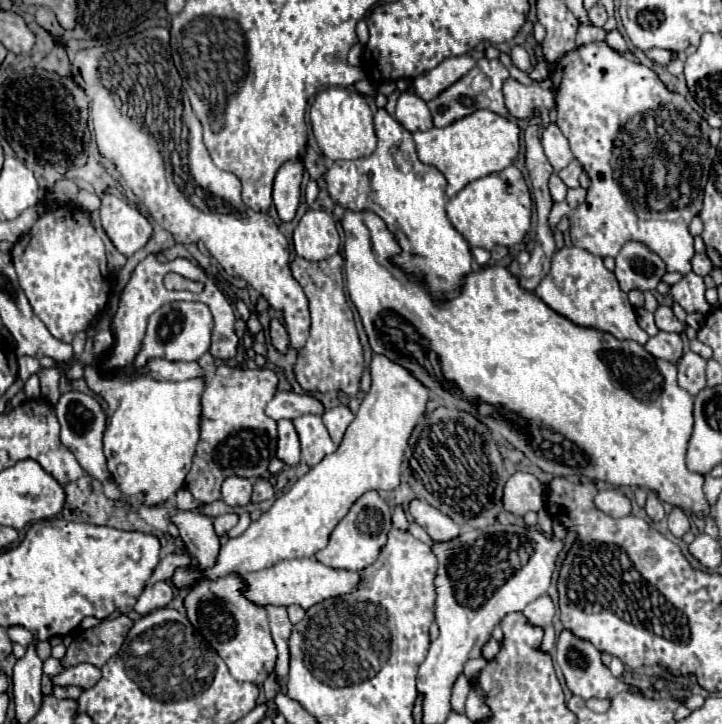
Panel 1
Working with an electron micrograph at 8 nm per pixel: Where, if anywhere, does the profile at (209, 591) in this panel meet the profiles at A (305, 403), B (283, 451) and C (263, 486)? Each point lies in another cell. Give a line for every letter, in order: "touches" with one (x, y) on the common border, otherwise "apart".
A: apart
B: apart
C: apart

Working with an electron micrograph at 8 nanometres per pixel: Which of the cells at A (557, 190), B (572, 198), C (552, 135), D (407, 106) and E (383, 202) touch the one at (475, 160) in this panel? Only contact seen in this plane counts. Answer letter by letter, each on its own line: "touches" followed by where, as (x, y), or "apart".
A: apart
B: apart
C: apart
D: touches (423, 130)
E: touches (430, 165)

